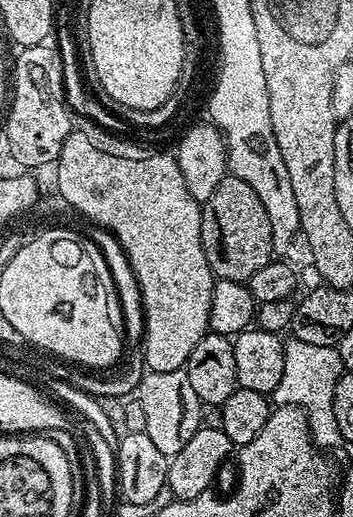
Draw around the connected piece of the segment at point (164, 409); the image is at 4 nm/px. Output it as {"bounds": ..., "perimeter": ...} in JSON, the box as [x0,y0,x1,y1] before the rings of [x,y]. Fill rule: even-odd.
{"bounds":[138,369,200,456],"perimeter":[[[181,369],[170,373],[158,373],[148,371],[138,388],[143,412],[146,413],[146,429],[144,434],[154,441],[156,448],[166,456],[174,456],[178,449],[186,446],[186,441],[194,437],[194,433],[200,426],[200,405],[198,393],[190,385],[190,377],[187,370]]]}

